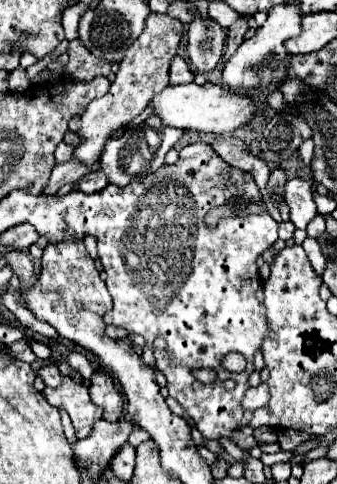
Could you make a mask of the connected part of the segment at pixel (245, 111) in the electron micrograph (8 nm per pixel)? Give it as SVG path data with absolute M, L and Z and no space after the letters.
M195 82L185 86L167 86L151 100L153 114L163 120L163 124L173 128L187 128L195 132L211 132L211 134L229 134L249 122L249 118L259 110L257 102L249 100L247 94L231 92L225 86L205 82L197 86Z

